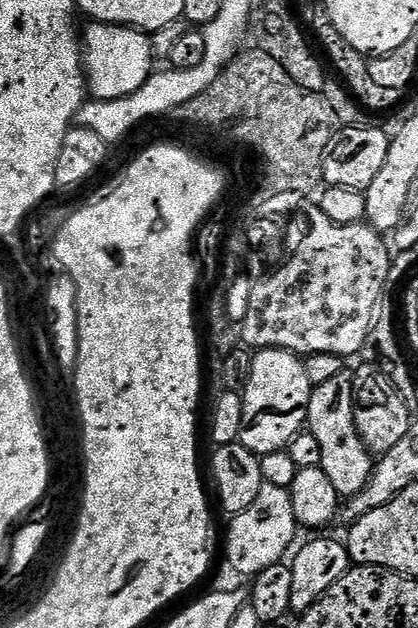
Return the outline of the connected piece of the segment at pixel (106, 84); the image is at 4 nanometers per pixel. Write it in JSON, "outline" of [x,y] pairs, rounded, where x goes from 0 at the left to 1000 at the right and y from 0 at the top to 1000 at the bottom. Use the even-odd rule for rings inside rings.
{"outline":[[[220,35],[196,51],[206,140],[232,159],[280,159],[328,146],[366,119],[368,70],[356,53],[292,38]]]}

